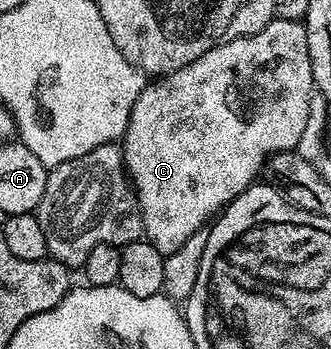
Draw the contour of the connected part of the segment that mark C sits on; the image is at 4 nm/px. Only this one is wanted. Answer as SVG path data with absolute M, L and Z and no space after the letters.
M276 16L259 32L219 44L211 48L211 52L203 52L199 60L170 74L160 75L156 80L145 85L139 100L135 100L135 108L131 108L131 120L127 124L123 139L123 153L127 177L133 189L136 190L137 199L141 204L141 219L145 225L144 237L153 243L158 252L167 255L183 248L183 244L187 244L187 236L193 236L195 232L201 230L210 219L220 214L230 202L237 199L248 186L258 181L268 158L284 150L297 149L299 136L303 136L303 127L307 125L307 108L311 104L311 96L314 92L315 83L311 72L311 56L307 48L304 21L296 22Z

